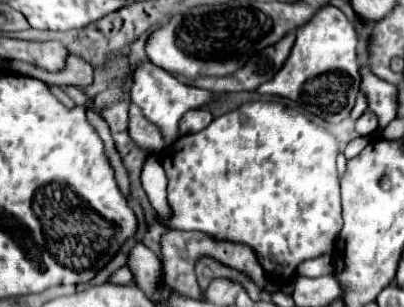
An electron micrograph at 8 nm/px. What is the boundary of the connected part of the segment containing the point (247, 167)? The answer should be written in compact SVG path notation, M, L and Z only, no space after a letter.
M250 101L244 103L242 107L238 107L236 111L230 111L218 119L214 119L206 129L198 131L198 133L190 133L190 135L182 135L180 139L176 139L170 147L166 147L160 155L162 167L166 171L168 177L168 203L174 211L172 219L164 219L164 223L170 229L184 229L184 231L204 231L208 235L214 235L216 239L228 239L228 241L238 241L238 243L246 243L250 245L256 255L260 265L264 267L264 271L274 283L284 285L286 281L290 281L296 271L296 267L306 261L306 259L314 259L320 255L330 255L336 247L336 239L342 231L342 207L340 207L340 185L338 185L338 175L336 175L336 155L338 155L338 143L336 139L322 127L314 125L312 121L308 121L302 113L298 113L292 107L286 107L282 103L270 101Z

